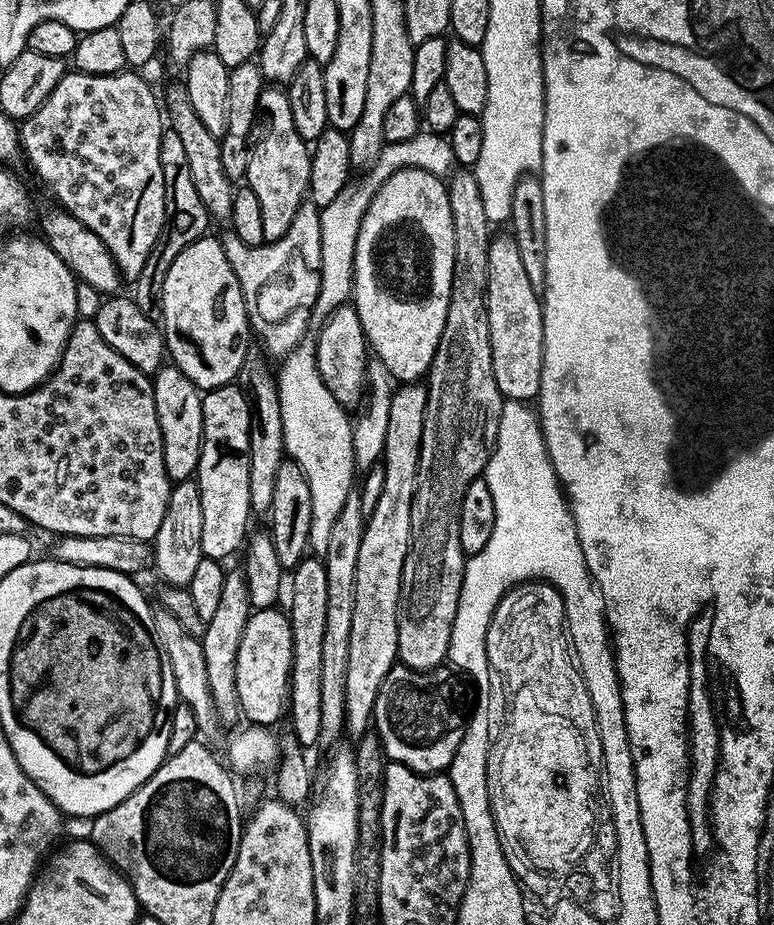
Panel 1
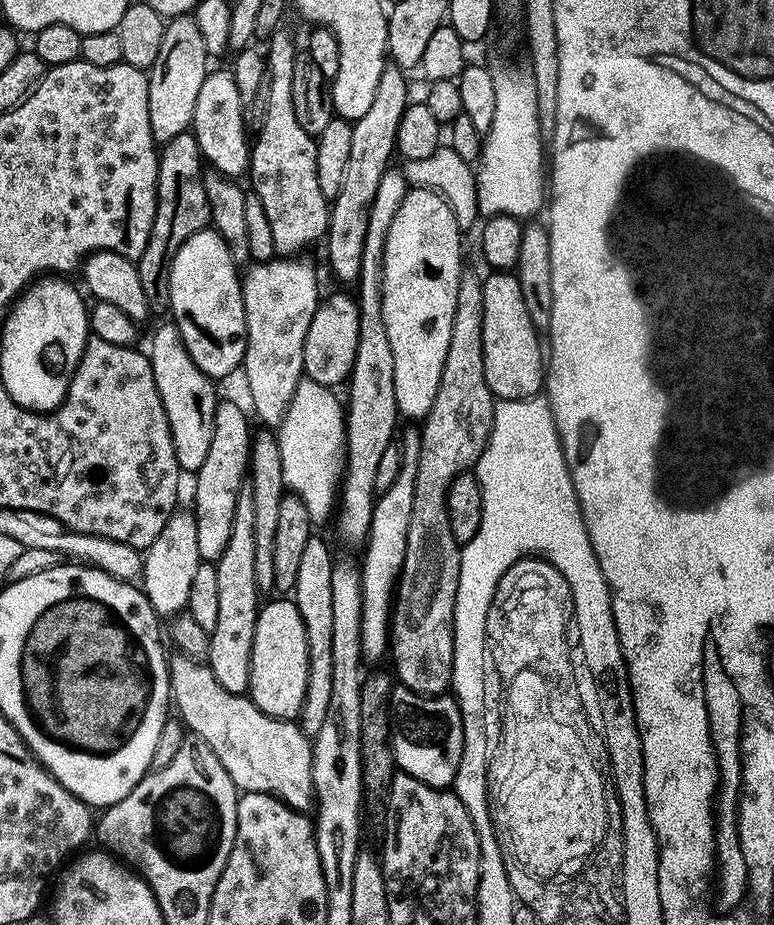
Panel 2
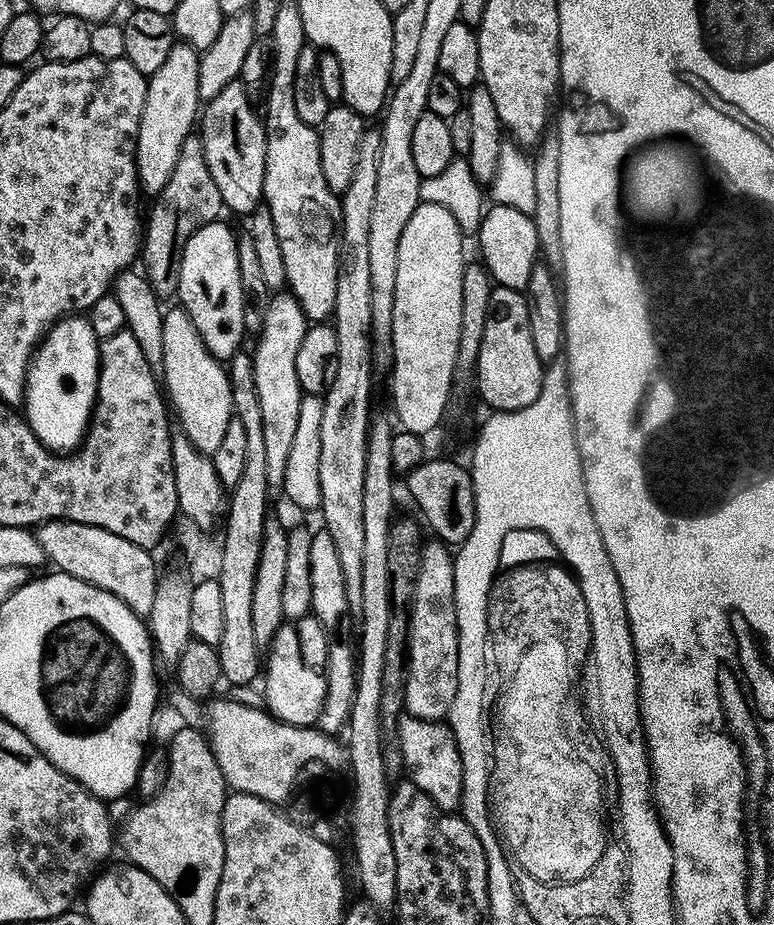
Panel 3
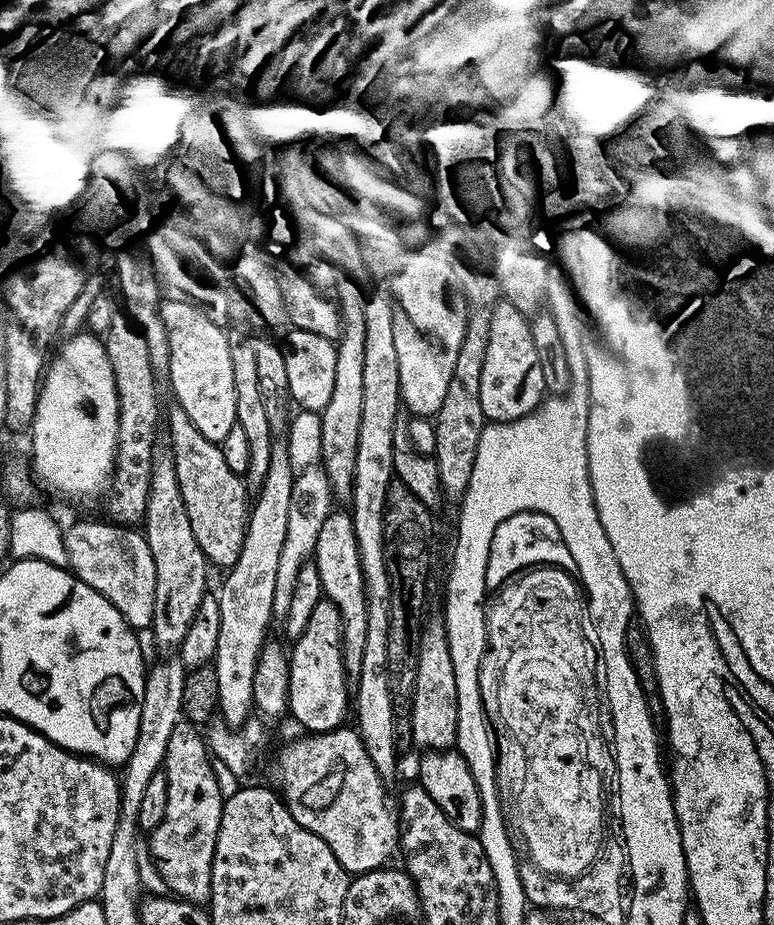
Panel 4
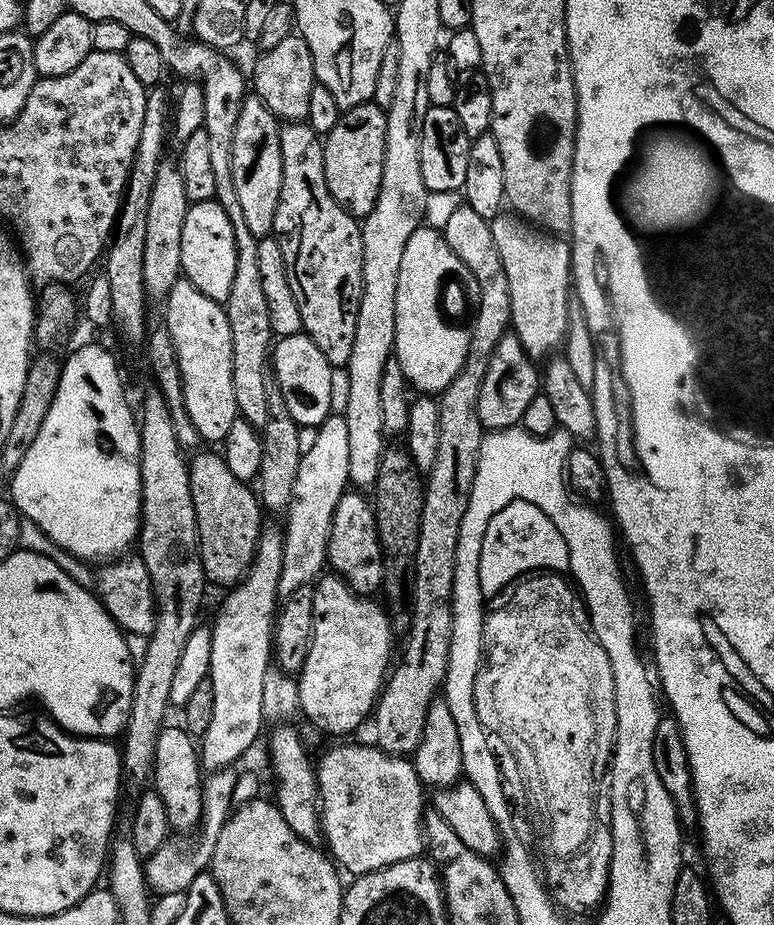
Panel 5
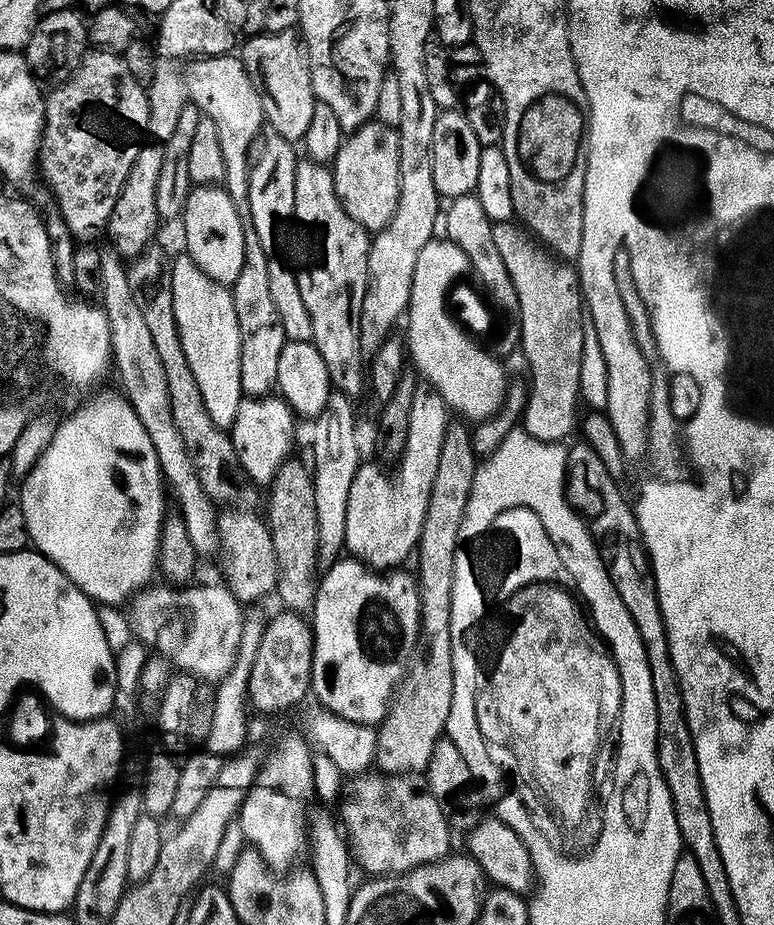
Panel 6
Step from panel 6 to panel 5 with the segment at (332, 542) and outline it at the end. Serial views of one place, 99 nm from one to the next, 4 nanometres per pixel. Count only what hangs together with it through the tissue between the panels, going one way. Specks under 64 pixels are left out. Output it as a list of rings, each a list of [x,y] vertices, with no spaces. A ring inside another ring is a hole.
[[[328,415],[318,427],[317,434],[313,449],[301,455],[291,502],[286,509],[282,572],[278,580],[278,598],[284,602],[321,575],[321,568],[327,563],[334,510],[342,494],[347,491],[352,474],[349,470],[349,431],[343,415]]]

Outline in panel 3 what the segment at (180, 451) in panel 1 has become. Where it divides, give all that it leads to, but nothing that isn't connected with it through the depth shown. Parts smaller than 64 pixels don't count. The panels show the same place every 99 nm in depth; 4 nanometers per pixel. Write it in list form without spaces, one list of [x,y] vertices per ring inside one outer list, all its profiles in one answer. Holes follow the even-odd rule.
[[[173,306],[172,309],[163,313],[159,321],[160,327],[160,352],[164,355],[164,376],[162,372],[162,388],[166,393],[167,403],[171,411],[180,419],[179,426],[182,432],[192,441],[193,446],[199,448],[205,454],[216,452],[222,442],[222,434],[226,432],[226,426],[234,418],[232,398],[234,389],[228,381],[228,376],[224,373],[225,365],[219,360],[215,360],[208,352],[208,348],[200,340],[198,330],[190,322],[190,318],[184,313],[184,309]]]

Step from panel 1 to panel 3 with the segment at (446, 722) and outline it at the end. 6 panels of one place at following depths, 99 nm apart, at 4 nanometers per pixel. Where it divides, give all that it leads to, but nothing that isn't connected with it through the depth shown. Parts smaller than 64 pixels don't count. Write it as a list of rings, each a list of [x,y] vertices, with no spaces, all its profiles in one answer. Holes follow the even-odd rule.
[[[408,718],[403,721],[398,735],[407,779],[417,784],[438,807],[445,810],[459,809],[464,794],[462,762],[451,727],[444,722]]]

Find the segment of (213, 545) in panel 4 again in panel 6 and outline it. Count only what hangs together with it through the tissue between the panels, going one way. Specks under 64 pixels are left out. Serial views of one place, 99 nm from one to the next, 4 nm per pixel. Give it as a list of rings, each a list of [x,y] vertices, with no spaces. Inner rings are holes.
[[[230,506],[223,510],[217,515],[216,529],[219,531],[228,587],[241,604],[270,596],[277,584],[277,554],[265,519],[251,509]]]

